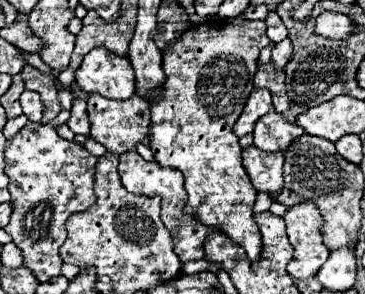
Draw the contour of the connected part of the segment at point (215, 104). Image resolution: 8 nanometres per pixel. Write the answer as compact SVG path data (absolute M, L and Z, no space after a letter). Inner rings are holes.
M206 22L200 26L192 26L192 32L184 32L176 38L176 42L168 44L162 50L162 70L166 74L164 84L160 86L160 96L152 96L150 100L150 150L154 152L154 160L160 166L176 168L184 174L188 204L186 212L196 214L200 222L212 228L222 228L236 244L240 244L248 258L254 262L260 256L262 240L260 230L254 222L254 200L256 190L248 180L248 174L242 168L240 160L240 144L238 136L234 134L232 126L244 110L244 104L254 90L254 72L260 50L268 46L270 40L266 36L264 22L244 22L244 24L230 24L230 22Z

